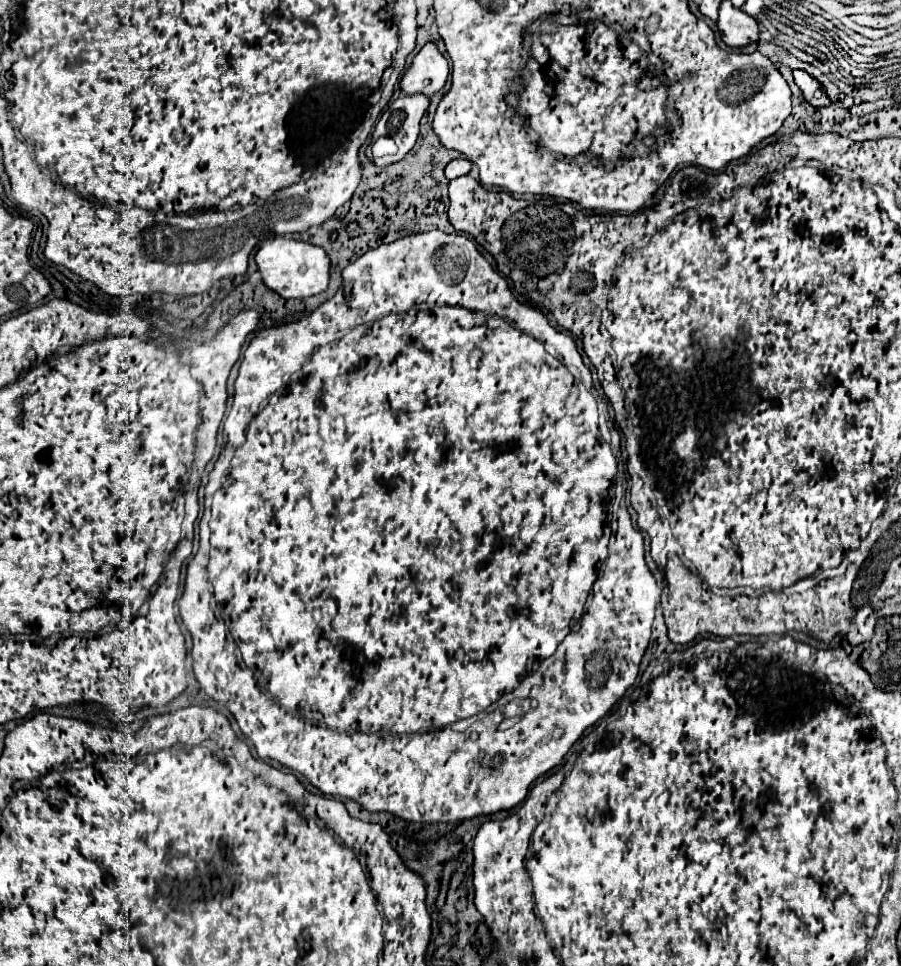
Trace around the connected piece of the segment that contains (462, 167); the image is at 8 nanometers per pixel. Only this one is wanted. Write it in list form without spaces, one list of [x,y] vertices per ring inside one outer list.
[[[463,158],[451,160],[451,162],[445,166],[445,176],[447,176],[447,180],[453,180],[453,178],[457,178],[457,176],[467,174],[469,168],[471,168],[471,162],[469,162],[469,160],[463,160]]]

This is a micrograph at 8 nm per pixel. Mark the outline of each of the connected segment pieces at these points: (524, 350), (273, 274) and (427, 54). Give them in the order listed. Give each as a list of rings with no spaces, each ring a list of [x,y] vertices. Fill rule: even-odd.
[[[429,230],[429,232],[423,232],[423,234],[403,236],[395,242],[391,242],[391,244],[381,244],[381,246],[365,252],[363,256],[359,256],[355,262],[351,262],[343,270],[343,284],[331,300],[327,300],[325,304],[321,304],[319,308],[315,308],[313,312],[303,316],[301,320],[287,322],[283,326],[271,326],[267,330],[257,332],[257,336],[249,342],[249,346],[245,350],[245,358],[241,362],[239,376],[235,380],[235,396],[233,396],[233,406],[231,406],[231,412],[229,412],[227,442],[225,442],[225,448],[223,448],[221,456],[216,461],[205,487],[204,506],[206,508],[211,506],[211,522],[209,522],[211,546],[210,529],[208,527],[200,528],[199,550],[197,550],[195,556],[189,558],[187,576],[185,576],[185,590],[183,590],[183,596],[179,598],[179,614],[181,614],[181,620],[187,626],[187,630],[191,634],[191,640],[193,640],[193,648],[191,648],[193,674],[195,674],[201,690],[209,698],[213,698],[213,700],[227,706],[227,710],[235,716],[241,732],[253,742],[259,758],[277,760],[283,766],[303,774],[323,794],[329,794],[329,796],[335,796],[335,798],[339,798],[339,796],[351,798],[369,812],[389,812],[389,814],[393,814],[397,818],[403,818],[403,820],[409,820],[409,822],[433,824],[433,822],[457,822],[457,820],[467,820],[467,818],[475,818],[475,816],[481,816],[481,814],[493,814],[493,812],[499,812],[499,810],[515,808],[517,804],[521,804],[525,800],[525,794],[527,794],[529,786],[539,776],[543,776],[551,768],[559,766],[563,756],[577,742],[577,738],[583,734],[583,730],[593,726],[597,720],[601,720],[613,708],[613,704],[625,694],[625,690],[636,682],[643,652],[645,652],[645,648],[649,644],[649,638],[652,635],[655,608],[661,594],[657,594],[657,582],[655,582],[653,574],[645,564],[643,534],[631,526],[631,517],[624,503],[614,514],[612,514],[613,509],[611,509],[611,502],[613,502],[615,494],[613,480],[623,468],[620,439],[620,433],[616,425],[609,418],[606,400],[598,394],[594,387],[591,372],[583,364],[581,354],[577,352],[575,340],[571,336],[563,334],[563,332],[557,332],[553,326],[549,326],[545,314],[541,314],[541,312],[537,312],[529,306],[519,304],[515,300],[515,296],[511,294],[505,278],[501,278],[491,268],[491,264],[479,254],[479,250],[475,248],[475,244],[469,238],[465,238],[461,234],[445,234],[441,230]],[[227,450],[235,450],[230,466],[227,466],[227,462],[229,462],[231,454],[225,454]],[[207,572],[209,572],[209,580],[215,588],[215,600],[217,600],[221,618],[215,610],[211,610],[213,594],[211,594],[211,584],[207,580]],[[565,636],[567,636],[567,646],[571,646],[571,654],[575,654],[575,658],[579,658],[579,662],[607,662],[607,682],[603,682],[603,690],[539,690],[539,692],[535,692],[537,696],[533,694],[531,698],[521,700],[521,718],[509,730],[503,730],[503,742],[497,742],[497,744],[481,742],[481,736],[479,736],[481,732],[475,732],[471,728],[465,730],[465,732],[455,732],[449,726],[455,720],[463,720],[467,716],[475,716],[475,714],[487,710],[503,694],[513,692],[527,674],[537,670],[539,664],[557,650],[557,646],[563,642]]]
[[[273,236],[271,240],[261,244],[259,252],[255,254],[255,262],[259,266],[265,286],[283,298],[307,298],[307,296],[325,292],[329,286],[331,258],[325,254],[321,246],[313,246],[309,242]]]
[[[427,42],[421,48],[421,52],[413,58],[409,70],[403,74],[401,90],[407,94],[423,92],[431,98],[435,92],[443,90],[447,76],[449,76],[449,62],[437,50],[435,42]]]

